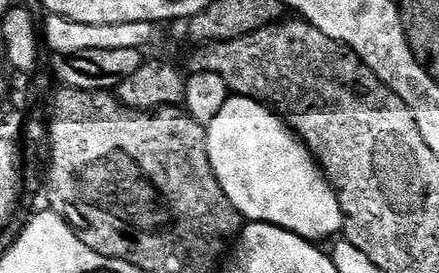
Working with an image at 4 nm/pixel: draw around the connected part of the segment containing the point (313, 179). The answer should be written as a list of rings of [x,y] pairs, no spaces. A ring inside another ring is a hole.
[[[228,96],[225,107],[217,111],[217,119],[206,126],[209,163],[221,183],[221,191],[229,195],[229,203],[237,207],[240,218],[248,222],[264,221],[266,225],[276,225],[288,229],[312,243],[323,243],[326,237],[335,239],[343,231],[343,212],[339,194],[335,192],[327,176],[320,169],[307,146],[295,136],[295,130],[272,113],[267,106],[252,97]]]

